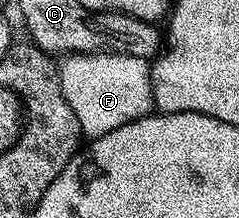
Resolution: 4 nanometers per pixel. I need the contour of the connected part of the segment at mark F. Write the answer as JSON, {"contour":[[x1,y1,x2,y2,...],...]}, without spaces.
{"contour":[[73,53,62,58,59,63,62,96,67,105,74,111,81,126,81,134,92,141,111,133,111,129,119,129,119,125,127,125,136,119,144,119,154,110,153,82,149,76,150,64,139,57,120,53]]}

